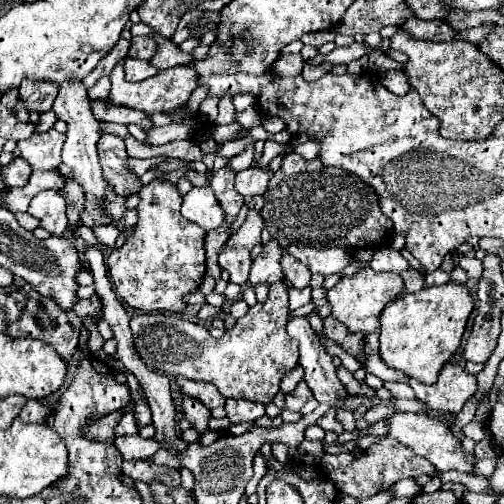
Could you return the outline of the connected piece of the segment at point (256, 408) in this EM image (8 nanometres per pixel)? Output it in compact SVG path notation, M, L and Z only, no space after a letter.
M226 399L226 417L232 423L244 423L244 421L256 421L264 415L262 403L250 403L246 399Z

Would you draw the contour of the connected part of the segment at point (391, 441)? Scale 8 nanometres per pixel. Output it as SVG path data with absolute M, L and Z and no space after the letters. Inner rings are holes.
M382 437L376 443L372 443L366 449L366 455L362 455L362 459L354 459L350 453L336 453L336 455L324 455L322 463L320 463L322 471L326 473L326 477L346 495L358 497L358 499L366 499L370 495L374 495L374 483L396 483L404 477L418 477L418 475L432 475L434 467L430 467L430 463L426 459L422 459L420 455L414 455L414 451L406 445L402 445L398 439L394 437Z

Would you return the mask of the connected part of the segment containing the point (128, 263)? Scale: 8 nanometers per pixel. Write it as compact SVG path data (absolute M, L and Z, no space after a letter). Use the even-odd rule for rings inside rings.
M158 179L144 185L140 189L140 203L136 207L138 211L136 229L124 247L112 249L106 261L108 277L114 285L116 295L132 309L138 309L144 313L156 313L156 311L182 313L186 309L186 303L182 301L182 297L186 293L196 291L206 275L206 251L204 251L206 231L202 231L202 227L198 227L196 223L190 223L188 219L184 219L180 215L180 205L182 205L182 195L178 193L176 185L158 181Z

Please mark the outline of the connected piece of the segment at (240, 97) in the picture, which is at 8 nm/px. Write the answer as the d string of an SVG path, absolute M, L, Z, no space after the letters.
M249 93L238 94L233 97L233 104L237 111L244 111L244 109L253 106L253 102L255 105L256 98L254 95Z

